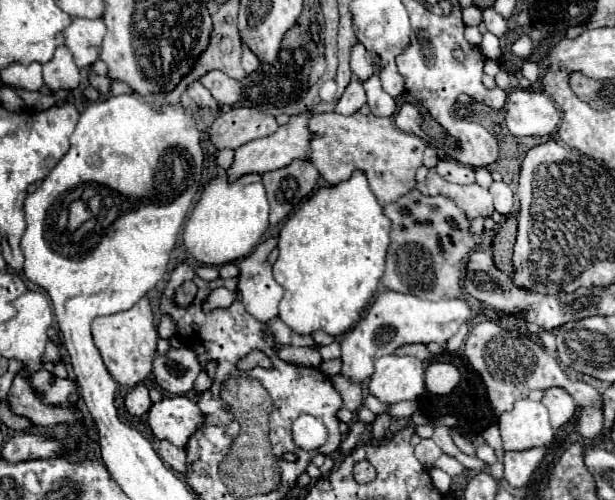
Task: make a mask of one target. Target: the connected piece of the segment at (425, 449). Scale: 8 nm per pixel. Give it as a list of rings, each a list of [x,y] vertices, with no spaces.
[[[423,439],[423,441],[415,447],[415,457],[417,457],[423,465],[433,465],[441,455],[443,455],[443,451],[441,451],[431,439]]]

